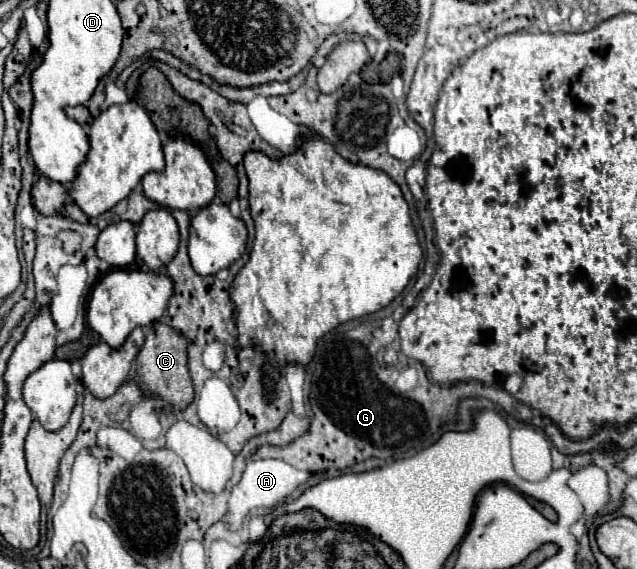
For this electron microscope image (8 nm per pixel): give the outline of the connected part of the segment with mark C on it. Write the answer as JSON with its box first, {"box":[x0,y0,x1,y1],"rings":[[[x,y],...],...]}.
{"box":[137,320,193,408],"rings":[[[157,320],[153,322],[151,334],[145,334],[145,344],[137,354],[137,376],[145,384],[145,388],[161,396],[171,408],[187,408],[193,400],[193,382],[187,370],[187,340],[179,332],[173,332],[169,324]]]}

